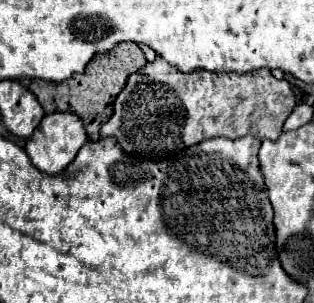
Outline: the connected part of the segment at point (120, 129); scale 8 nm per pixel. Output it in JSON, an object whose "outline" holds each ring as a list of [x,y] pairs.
{"outline":[[[158,55],[156,61],[146,63],[140,71],[128,77],[126,87],[120,91],[120,95],[114,101],[114,115],[100,129],[100,133],[102,137],[116,137],[118,143],[124,147],[124,151],[132,157],[158,161],[158,159],[168,159],[170,155],[176,155],[178,151],[210,137],[238,139],[244,135],[252,135],[252,137],[256,135],[258,139],[274,141],[282,133],[282,125],[292,113],[294,105],[296,105],[296,99],[290,83],[286,79],[278,81],[276,77],[272,77],[268,69],[258,69],[246,75],[212,73],[202,69],[196,69],[192,73],[182,73]]]}

